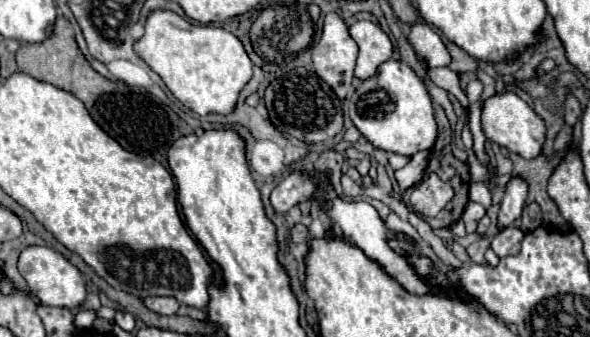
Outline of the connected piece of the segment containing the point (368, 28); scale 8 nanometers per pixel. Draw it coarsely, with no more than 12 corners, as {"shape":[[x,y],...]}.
{"shape":[[356,21],[354,75],[370,79],[392,57],[392,41],[372,21]]}

